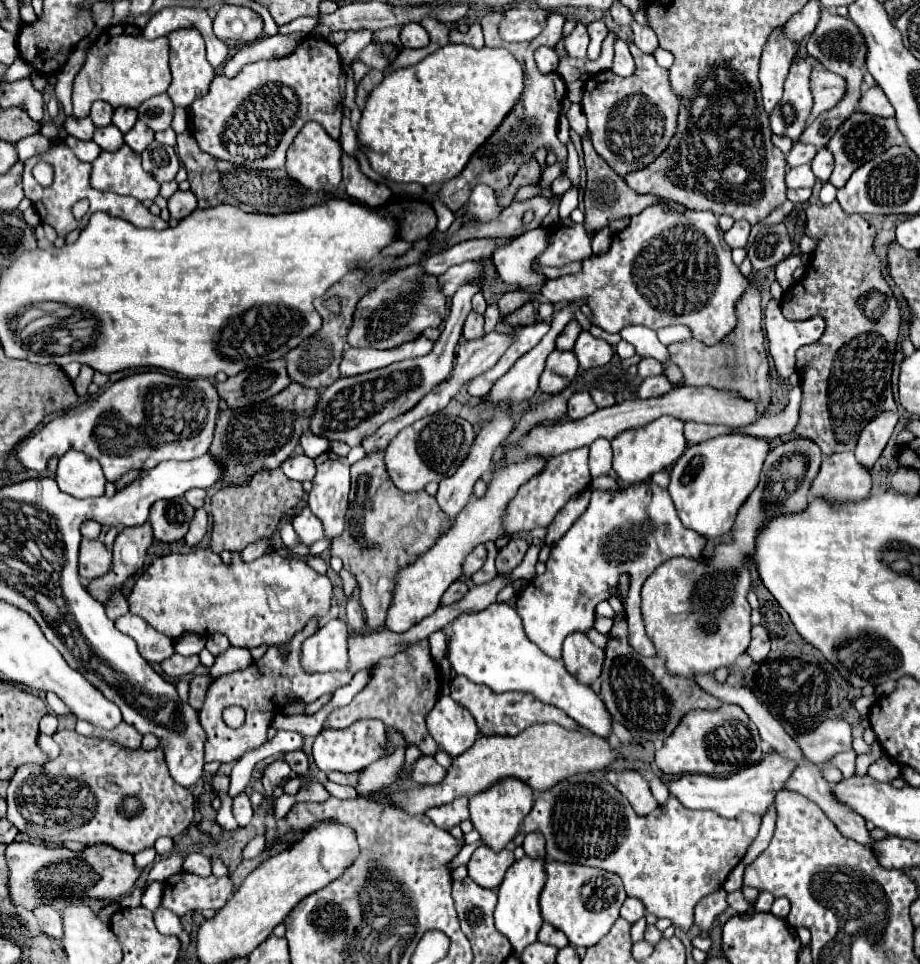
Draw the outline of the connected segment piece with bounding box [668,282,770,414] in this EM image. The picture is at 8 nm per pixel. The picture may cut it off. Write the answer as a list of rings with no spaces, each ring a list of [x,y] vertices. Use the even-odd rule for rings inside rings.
[[[756,282],[750,284],[748,292],[742,296],[738,308],[738,326],[730,332],[724,342],[706,346],[698,344],[694,338],[684,342],[674,342],[668,346],[672,362],[676,362],[684,374],[684,384],[692,386],[714,386],[724,390],[734,390],[740,396],[752,400],[760,414],[768,410],[770,404],[770,378],[768,378],[768,360],[762,334],[762,308],[760,308],[760,288]]]

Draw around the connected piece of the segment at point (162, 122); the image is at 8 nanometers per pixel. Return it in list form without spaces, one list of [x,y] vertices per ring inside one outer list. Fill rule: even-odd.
[[[168,94],[152,96],[144,100],[138,108],[138,120],[142,120],[146,126],[150,126],[154,132],[166,130],[174,118],[174,104],[168,98]]]

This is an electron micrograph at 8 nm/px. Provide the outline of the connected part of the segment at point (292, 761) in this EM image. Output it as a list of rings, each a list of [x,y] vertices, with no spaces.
[[[294,750],[284,754],[284,760],[290,764],[290,768],[297,775],[305,775],[308,772],[308,756],[302,750]]]

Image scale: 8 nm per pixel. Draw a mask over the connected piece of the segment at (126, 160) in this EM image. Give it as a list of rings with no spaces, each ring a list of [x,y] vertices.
[[[126,144],[116,152],[102,152],[92,162],[90,186],[136,200],[154,200],[160,190],[160,184],[144,172],[140,156]]]

